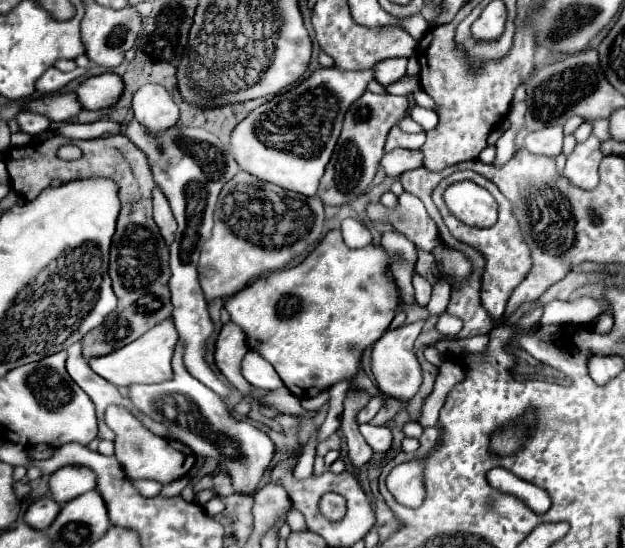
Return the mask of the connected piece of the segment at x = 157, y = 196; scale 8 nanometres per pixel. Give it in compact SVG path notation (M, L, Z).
M157 187L153 191L153 219L155 219L155 223L157 223L159 231L161 231L163 241L167 245L171 245L173 237L175 237L175 231L177 231L177 223L173 221L173 213L171 213L167 197Z

